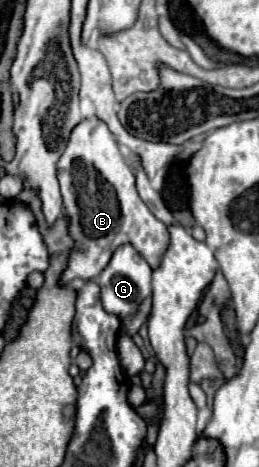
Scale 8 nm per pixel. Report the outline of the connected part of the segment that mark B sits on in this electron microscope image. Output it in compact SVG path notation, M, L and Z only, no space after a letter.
M102 119L80 121L68 139L66 151L58 159L58 183L64 199L64 219L68 219L68 233L74 241L66 269L58 283L68 285L74 279L94 279L110 261L118 245L130 243L152 265L158 265L162 249L166 249L166 225L158 221L144 205L134 187L134 173L124 161L114 135Z

